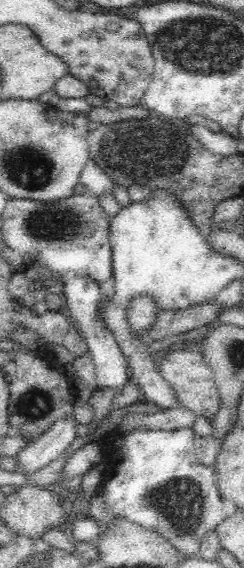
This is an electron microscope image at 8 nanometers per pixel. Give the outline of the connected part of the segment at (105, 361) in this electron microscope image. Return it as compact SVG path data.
M84 276L67 277L61 283L59 290L63 299L66 299L66 314L83 333L87 347L91 352L97 382L96 388L112 389L114 394L120 393L124 384L132 377L128 377L128 364L120 352L120 347L116 345L114 335L108 329L104 329L96 317L98 316L98 302L105 297L100 290L100 284L97 284L92 278L85 278Z

